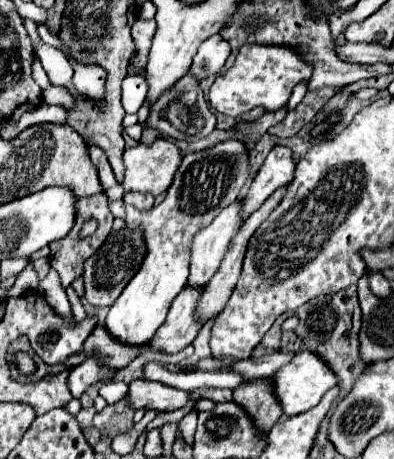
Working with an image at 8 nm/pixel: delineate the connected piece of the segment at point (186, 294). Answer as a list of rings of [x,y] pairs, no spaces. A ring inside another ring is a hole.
[[[182,289],[182,293],[172,301],[164,325],[150,341],[152,351],[178,353],[194,341],[194,337],[202,329],[202,325],[196,325],[196,321],[192,321],[192,309],[196,309],[198,299],[200,289]]]

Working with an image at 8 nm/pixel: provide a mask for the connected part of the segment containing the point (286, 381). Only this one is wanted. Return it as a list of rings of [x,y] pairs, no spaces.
[[[296,353],[296,357],[284,365],[284,369],[276,371],[272,375],[272,385],[274,385],[274,395],[282,407],[282,413],[286,417],[300,415],[312,407],[318,405],[322,395],[336,385],[336,375],[328,369],[328,365],[322,365],[314,353]]]

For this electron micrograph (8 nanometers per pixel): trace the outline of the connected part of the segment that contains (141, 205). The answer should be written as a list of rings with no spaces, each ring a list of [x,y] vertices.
[[[126,193],[124,201],[134,205],[136,209],[152,209],[154,197],[150,193]]]

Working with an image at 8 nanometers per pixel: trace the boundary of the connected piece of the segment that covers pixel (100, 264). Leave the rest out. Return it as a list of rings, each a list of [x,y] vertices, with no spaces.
[[[124,227],[120,231],[112,231],[108,239],[102,243],[102,247],[84,263],[84,287],[86,287],[86,303],[90,307],[110,307],[120,293],[124,291],[124,285],[136,275],[142,261],[146,257],[146,243],[140,231],[134,231],[130,227]]]

